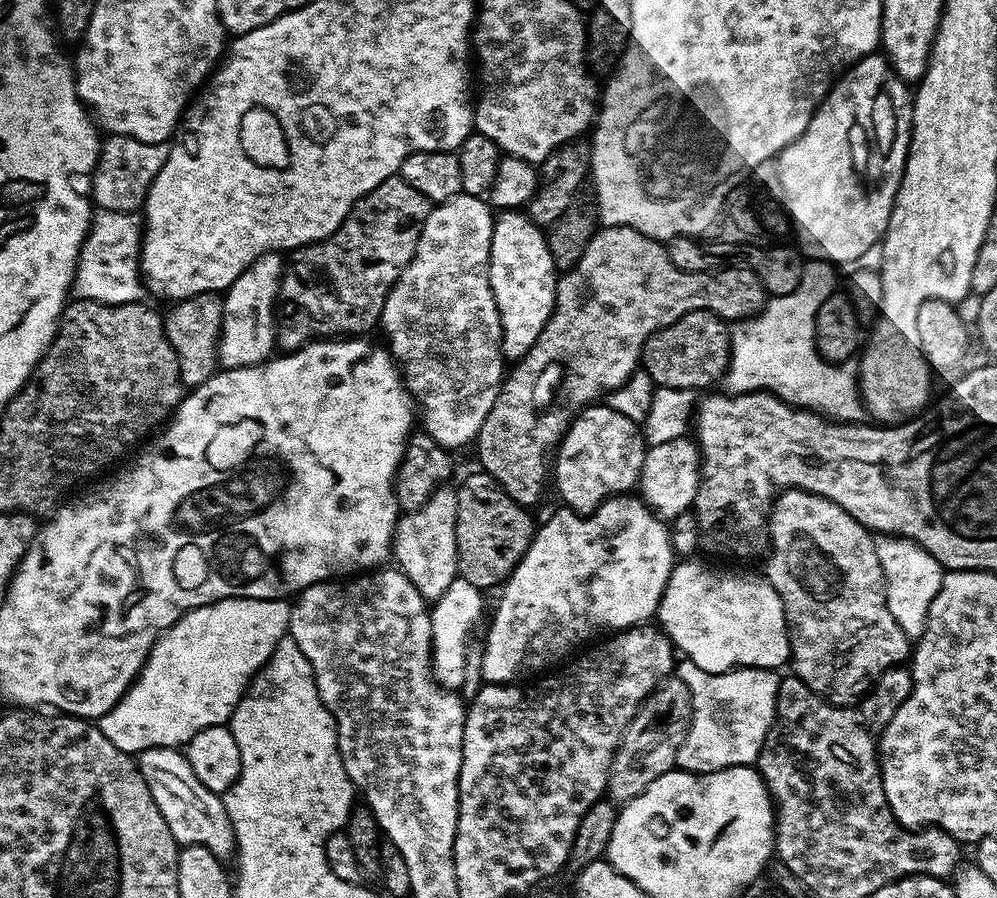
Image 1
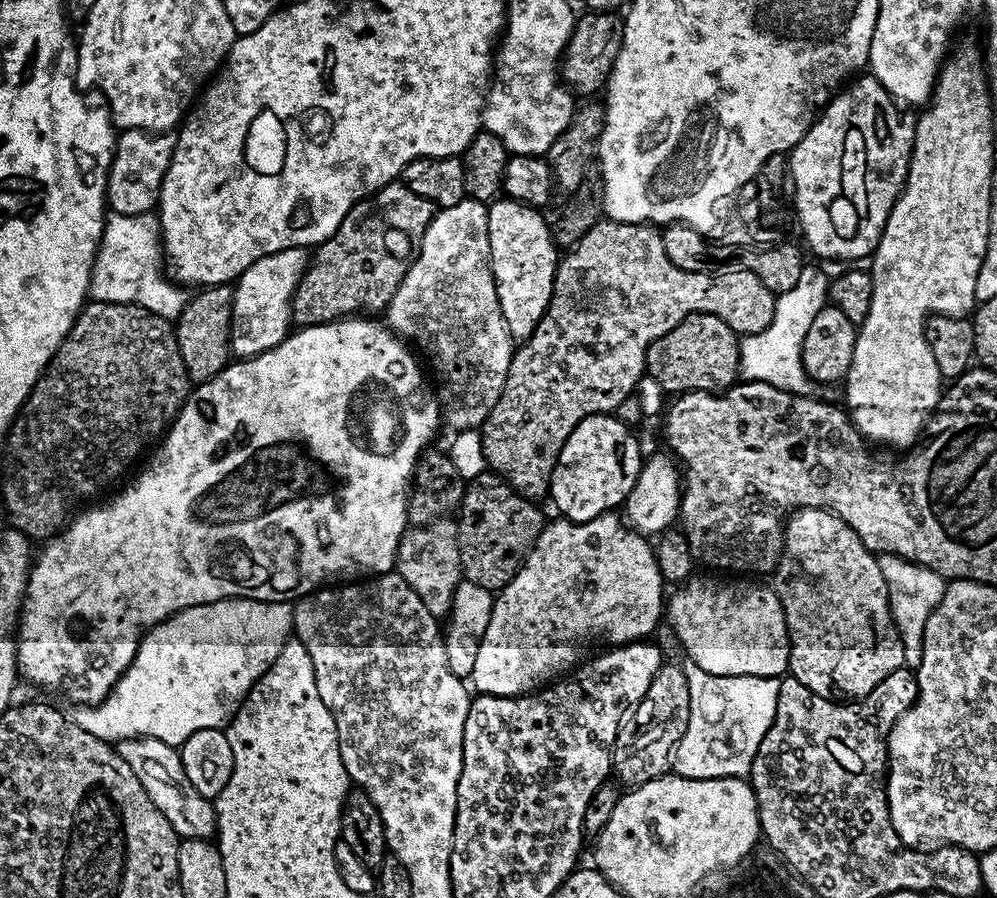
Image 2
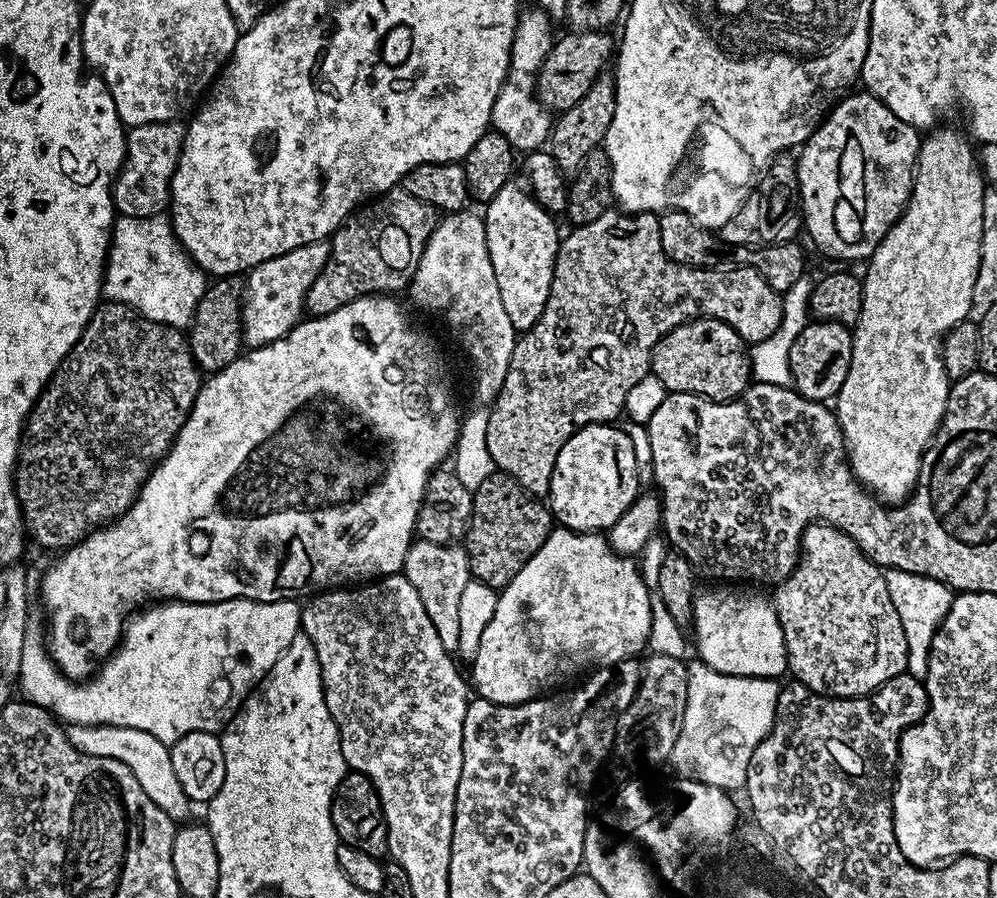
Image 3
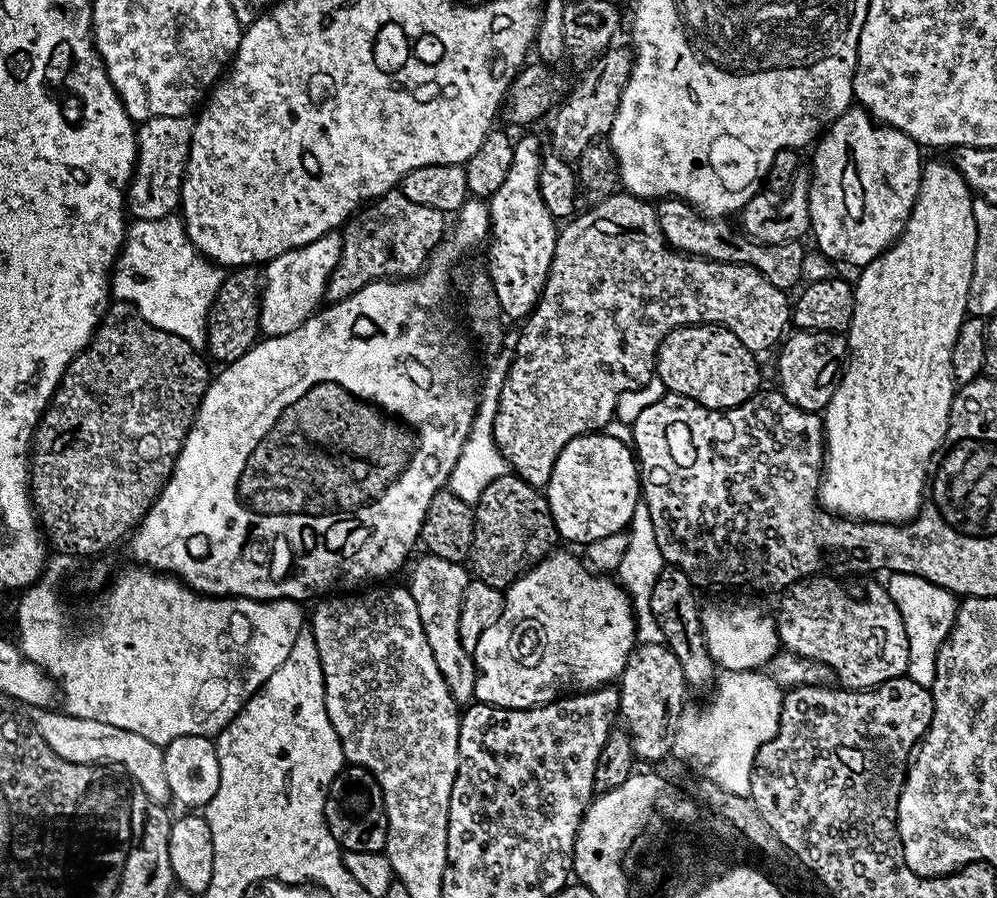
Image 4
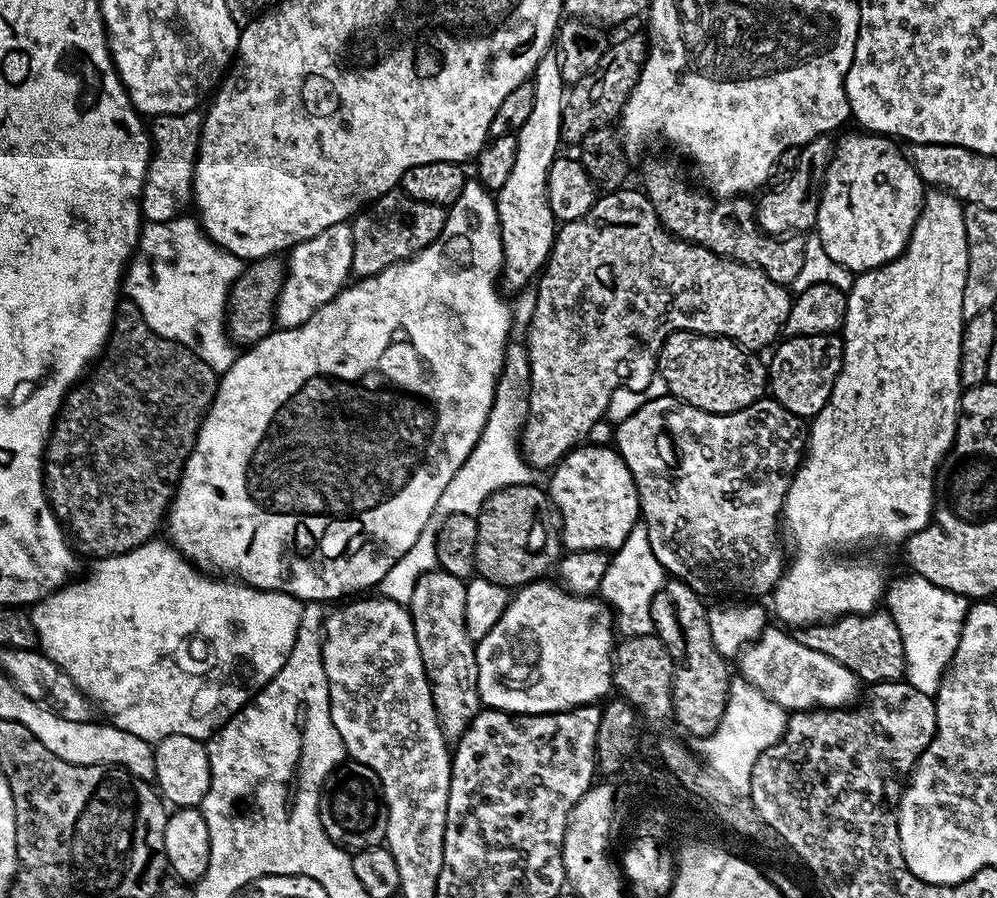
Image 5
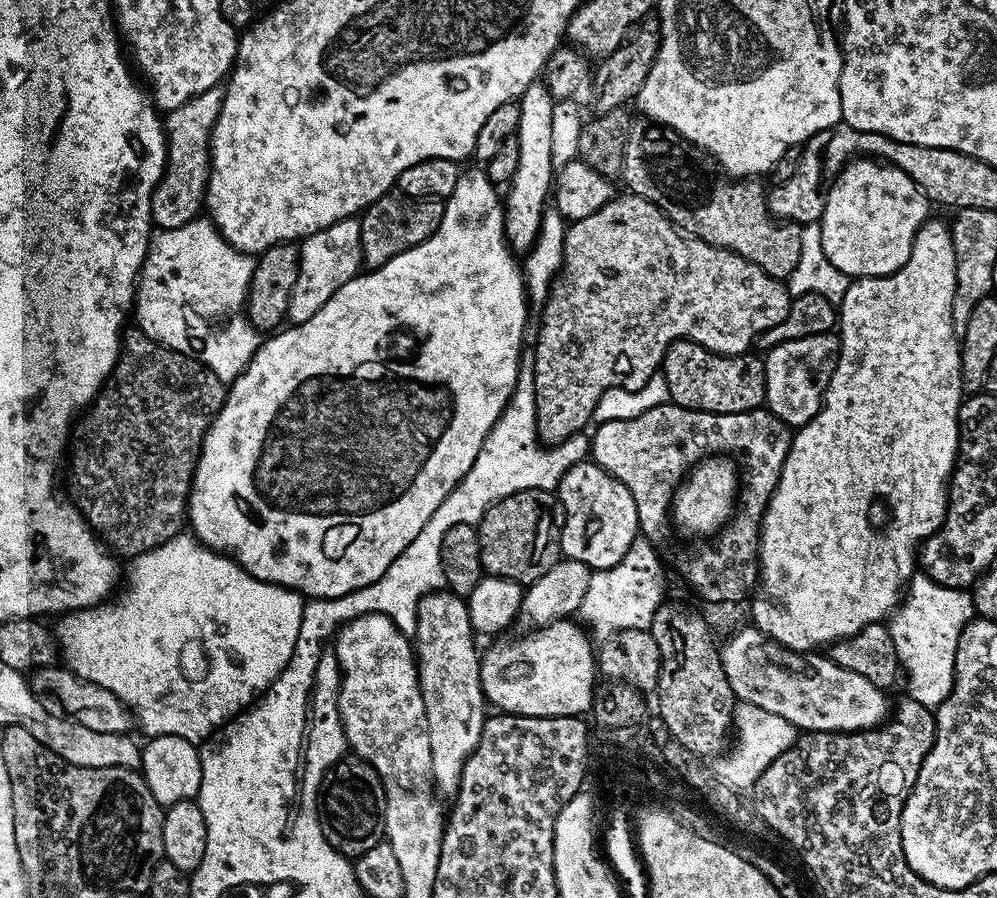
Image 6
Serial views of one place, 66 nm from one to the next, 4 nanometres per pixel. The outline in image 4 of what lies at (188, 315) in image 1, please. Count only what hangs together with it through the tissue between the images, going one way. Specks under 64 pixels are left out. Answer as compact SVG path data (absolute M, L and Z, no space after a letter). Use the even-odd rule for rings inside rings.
M249 266L247 268L234 268L231 269L225 275L224 281L222 282L222 286L218 290L218 294L214 298L214 302L212 303L212 309L208 311L208 342L206 345L206 352L209 357L213 361L217 360L217 365L223 366L225 364L233 364L238 358L242 358L242 354L246 354L246 350L250 350L252 345L257 343L258 333L260 332L260 289L262 287L262 272L259 267Z

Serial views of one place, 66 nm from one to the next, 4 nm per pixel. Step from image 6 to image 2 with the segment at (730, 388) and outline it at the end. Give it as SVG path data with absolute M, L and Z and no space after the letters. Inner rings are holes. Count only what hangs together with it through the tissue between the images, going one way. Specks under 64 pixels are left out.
M695 312L682 318L682 322L674 326L674 330L666 330L662 338L648 347L644 366L647 375L652 376L654 382L664 388L665 393L723 393L733 387L740 376L738 333L714 314Z

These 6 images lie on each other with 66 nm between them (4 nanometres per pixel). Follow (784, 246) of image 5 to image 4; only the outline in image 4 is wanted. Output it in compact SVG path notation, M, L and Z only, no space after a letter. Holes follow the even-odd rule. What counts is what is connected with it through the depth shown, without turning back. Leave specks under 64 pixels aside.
M661 199L655 205L655 210L658 226L664 235L664 243L677 252L686 256L698 256L702 260L713 260L719 264L745 264L761 272L766 282L785 290L792 290L792 287L795 289L804 280L806 248L803 248L803 243L760 244L757 240L745 236L735 223L724 218L705 216L685 200Z

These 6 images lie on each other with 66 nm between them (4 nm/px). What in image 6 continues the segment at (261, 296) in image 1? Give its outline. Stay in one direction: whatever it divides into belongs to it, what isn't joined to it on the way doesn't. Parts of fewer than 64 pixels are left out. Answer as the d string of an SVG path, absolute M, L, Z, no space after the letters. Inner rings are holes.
M359 219L340 220L303 237L299 250L298 282L294 282L294 290L290 290L287 315L292 324L301 324L306 322L306 318L314 318L314 314L318 314L318 310L322 310L322 306L330 302L332 295L342 286L346 286L346 282L353 280L361 271L364 255Z

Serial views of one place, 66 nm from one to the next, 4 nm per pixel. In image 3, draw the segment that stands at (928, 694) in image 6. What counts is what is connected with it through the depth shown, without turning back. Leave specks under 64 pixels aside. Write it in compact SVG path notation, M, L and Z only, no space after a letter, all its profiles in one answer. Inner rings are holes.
M897 568L887 569L884 577L886 578L886 590L890 590L890 602L894 602L894 610L898 610L898 618L902 618L902 630L906 634L907 675L923 678L928 675L932 639L952 605L953 589L941 580L935 580L929 576L919 576Z

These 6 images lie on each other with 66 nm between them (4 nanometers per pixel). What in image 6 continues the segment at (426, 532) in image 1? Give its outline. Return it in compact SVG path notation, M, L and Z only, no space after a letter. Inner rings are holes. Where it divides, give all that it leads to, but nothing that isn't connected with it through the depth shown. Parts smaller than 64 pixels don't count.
M433 590L420 599L416 611L416 631L414 633L414 655L420 673L420 693L426 706L426 722L430 734L430 758L432 759L432 783L441 797L455 797L460 785L460 775L468 756L476 749L478 738L484 729L486 701L480 681L481 653L476 652L476 644L465 597L455 596L447 590Z

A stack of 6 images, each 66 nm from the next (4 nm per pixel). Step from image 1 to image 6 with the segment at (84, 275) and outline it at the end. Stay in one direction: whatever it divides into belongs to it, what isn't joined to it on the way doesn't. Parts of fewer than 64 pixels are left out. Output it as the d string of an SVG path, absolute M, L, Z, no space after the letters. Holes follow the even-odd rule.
M197 218L186 222L186 226L153 231L146 258L140 267L140 277L136 280L135 327L162 346L201 360L207 368L214 370L214 374L218 374L220 380L236 380L262 343L261 333L244 317L248 287L252 284L255 269L256 260L249 253L230 246L211 219Z

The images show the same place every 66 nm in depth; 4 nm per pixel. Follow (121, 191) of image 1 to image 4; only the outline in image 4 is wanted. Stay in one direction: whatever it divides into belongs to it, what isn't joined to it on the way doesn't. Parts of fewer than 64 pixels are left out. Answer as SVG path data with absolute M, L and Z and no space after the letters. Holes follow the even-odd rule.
M192 116L178 118L150 118L139 121L136 130L136 168L132 172L132 181L128 184L126 193L126 208L135 219L157 220L173 215L180 206L180 191L184 181L186 162L190 154L192 141Z

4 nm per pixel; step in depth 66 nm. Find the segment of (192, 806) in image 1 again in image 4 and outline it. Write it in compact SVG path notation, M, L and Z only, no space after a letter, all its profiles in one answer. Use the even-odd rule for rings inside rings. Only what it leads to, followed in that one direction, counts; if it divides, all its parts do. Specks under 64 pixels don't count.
M36 710L31 713L30 719L36 732L42 734L46 746L50 746L58 758L79 764L115 766L131 776L138 786L142 786L155 804L169 803L164 750L161 745L150 742L150 738L142 738L142 734L133 734L130 730L118 730L118 726L110 726L106 722L70 716L64 710Z

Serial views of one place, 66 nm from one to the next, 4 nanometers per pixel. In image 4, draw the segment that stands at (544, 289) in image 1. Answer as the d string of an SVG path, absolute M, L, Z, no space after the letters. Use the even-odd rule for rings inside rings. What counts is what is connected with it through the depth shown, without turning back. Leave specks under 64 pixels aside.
M524 136L514 143L514 162L498 194L487 201L488 216L492 220L490 239L487 241L488 269L486 275L494 286L494 294L500 303L501 313L517 322L523 321L540 300L544 283L554 258L554 246L558 235L557 221L546 210L538 186L540 173L540 140L536 136Z

